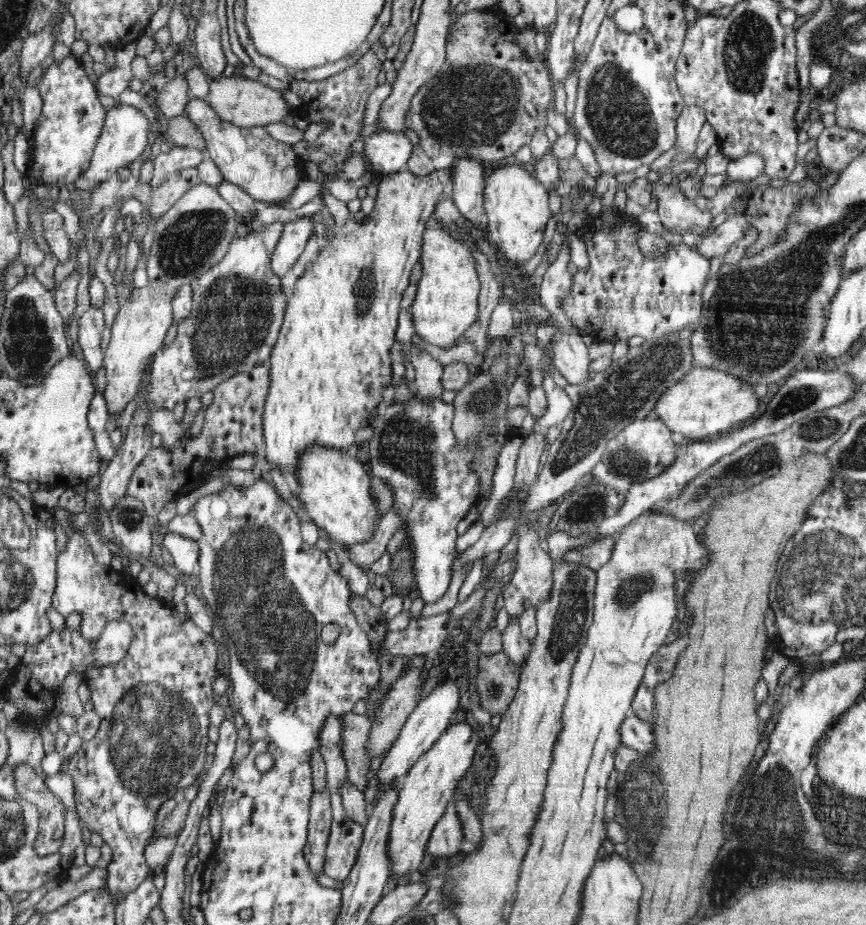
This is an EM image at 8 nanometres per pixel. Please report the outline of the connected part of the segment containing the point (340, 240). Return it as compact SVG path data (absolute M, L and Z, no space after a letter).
M451 167L435 169L427 176L416 176L406 168L403 170L388 173L382 176L382 182L378 186L377 197L375 198L375 206L369 214L366 214L363 223L354 221L354 206L338 200L328 193L323 194L324 203L331 211L334 217L334 234L328 240L326 246L320 249L318 258L307 265L303 275L298 278L294 284L294 291L290 298L287 299L285 315L283 323L277 338L276 344L271 350L270 361L270 386L267 394L267 399L263 408L263 437L266 443L266 461L274 468L280 468L282 474L294 477L295 465L299 464L299 453L304 449L308 449L310 444L329 445L330 448L338 449L342 452L353 453L357 447L356 432L360 428L369 426L371 413L374 408L382 402L384 398L384 390L390 386L392 382L392 355L390 348L395 342L395 334L398 326L400 300L404 290L410 285L410 272L418 262L421 256L422 248L422 232L427 228L426 222L433 216L435 205L438 203L438 195L440 192L449 193L453 188L452 181L453 169Z

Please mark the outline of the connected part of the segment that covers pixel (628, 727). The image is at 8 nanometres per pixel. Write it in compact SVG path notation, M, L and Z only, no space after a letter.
M628 713L618 726L618 733L621 735L622 744L641 754L646 754L650 752L650 748L654 748L654 734L650 731L650 725L636 714Z

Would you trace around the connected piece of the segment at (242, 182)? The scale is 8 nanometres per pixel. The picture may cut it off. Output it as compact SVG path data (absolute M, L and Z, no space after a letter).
M190 97L187 101L186 116L203 134L210 158L219 168L221 176L239 186L258 203L286 203L292 190L306 178L307 168L292 146L272 138L265 127L242 128L228 124L220 119L207 101L198 97Z

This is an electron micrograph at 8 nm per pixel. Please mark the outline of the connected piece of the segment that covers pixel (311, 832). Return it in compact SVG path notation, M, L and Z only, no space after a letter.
M326 788L324 792L314 792L310 800L310 816L308 818L307 843L310 853L305 855L309 869L313 874L322 874L324 870L324 856L331 831L333 819L331 809L331 794Z

